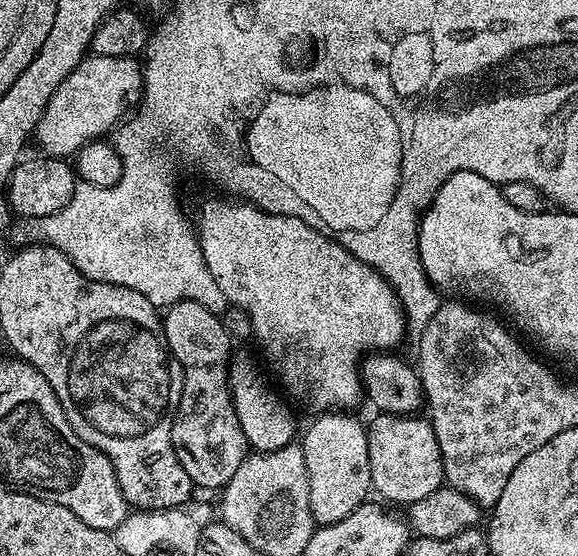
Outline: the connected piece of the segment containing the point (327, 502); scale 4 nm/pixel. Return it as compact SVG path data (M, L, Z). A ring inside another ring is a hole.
M330 411L314 416L309 430L299 437L309 476L309 510L318 526L347 519L351 511L366 504L365 496L370 496L373 487L367 425L353 415L349 411Z

